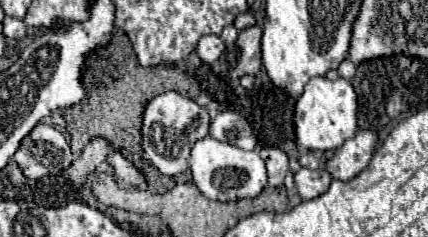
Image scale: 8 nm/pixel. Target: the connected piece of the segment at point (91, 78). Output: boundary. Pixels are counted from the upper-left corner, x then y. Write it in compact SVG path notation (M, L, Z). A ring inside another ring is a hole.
M112 33L110 43L106 47L100 47L94 53L88 53L86 63L82 67L82 83L86 87L86 97L74 107L66 109L64 113L72 151L78 155L90 139L104 137L116 151L120 151L144 173L148 181L148 189L152 193L170 191L176 185L176 177L160 175L154 167L142 163L142 147L140 147L142 107L154 95L160 95L162 91L170 91L170 89L178 91L184 97L194 99L200 95L198 81L186 75L176 65L158 65L158 67L146 67L146 69L140 67L130 39L124 33Z

